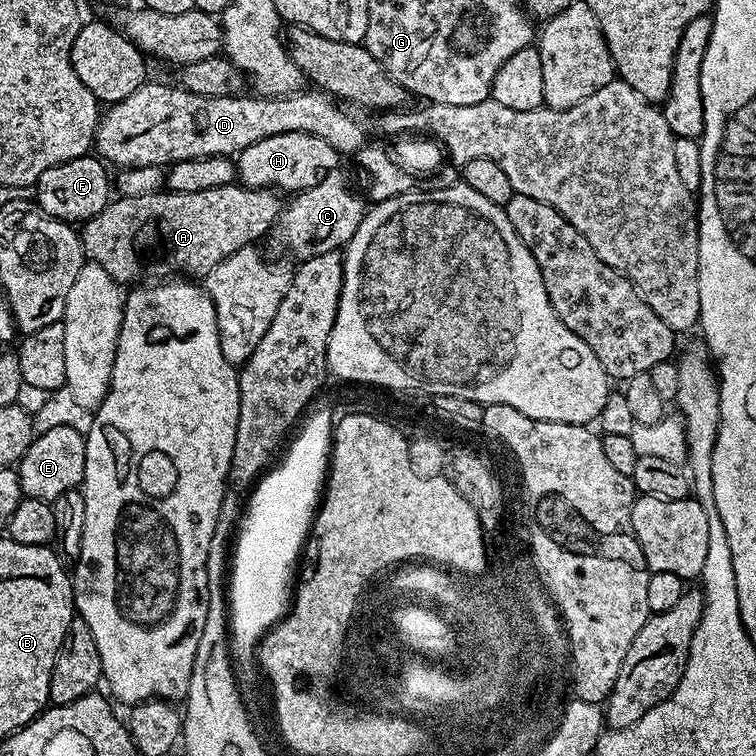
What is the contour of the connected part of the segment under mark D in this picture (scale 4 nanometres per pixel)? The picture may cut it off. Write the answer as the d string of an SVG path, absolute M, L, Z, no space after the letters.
M146 82L130 98L122 98L117 104L105 107L96 125L94 148L109 165L117 164L117 169L154 168L168 166L178 160L193 160L207 156L235 157L246 146L254 146L262 138L270 138L274 134L287 132L305 132L318 138L326 138L330 146L334 146L341 154L356 154L366 144L364 128L348 112L343 112L341 105L333 97L319 91L301 90L290 96L274 96L261 98L255 94L241 94L214 98L199 96L187 92L185 88L168 84L152 84Z

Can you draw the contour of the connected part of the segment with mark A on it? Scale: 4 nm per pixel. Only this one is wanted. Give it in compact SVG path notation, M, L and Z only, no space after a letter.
M239 182L214 190L194 190L194 194L157 190L141 196L120 196L108 203L97 216L83 221L79 229L80 241L85 257L102 266L102 270L106 270L106 274L121 286L132 286L137 281L156 282L173 274L187 273L192 278L203 278L218 266L218 262L222 262L222 258L230 258L230 254L263 241L271 233L273 224L280 217L282 200L279 198L273 189L246 188Z

